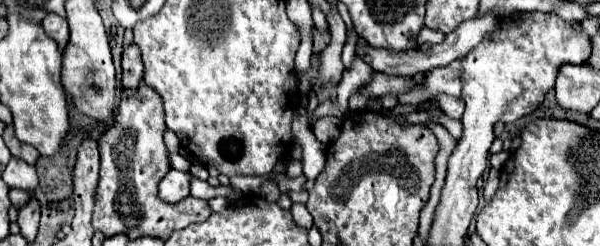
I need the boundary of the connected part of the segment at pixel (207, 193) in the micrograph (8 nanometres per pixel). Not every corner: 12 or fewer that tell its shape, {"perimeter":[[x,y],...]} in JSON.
{"perimeter":[[191,175],[190,195],[209,201],[227,197],[231,187],[211,187]]}

